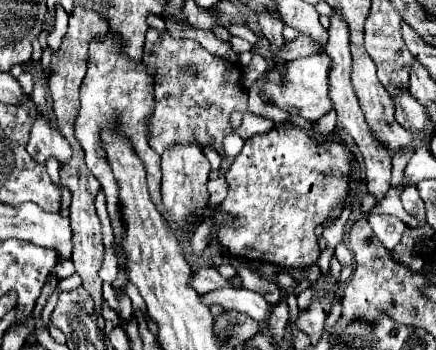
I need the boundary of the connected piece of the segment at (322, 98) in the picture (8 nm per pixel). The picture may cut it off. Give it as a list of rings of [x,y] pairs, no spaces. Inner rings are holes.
[[[317,53],[305,59],[289,61],[285,75],[281,75],[275,69],[267,73],[263,95],[269,97],[271,103],[275,103],[279,109],[297,113],[307,121],[315,121],[333,109],[333,101],[329,97],[329,71],[331,71],[331,57],[327,53]],[[281,81],[283,81],[283,87],[279,85]]]

